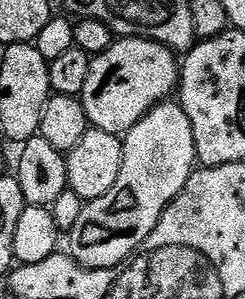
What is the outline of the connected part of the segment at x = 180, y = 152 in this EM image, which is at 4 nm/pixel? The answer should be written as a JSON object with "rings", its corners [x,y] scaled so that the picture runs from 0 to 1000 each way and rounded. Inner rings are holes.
{"rings":[[[673,338],[604,371],[498,465],[498,565],[465,632],[347,676],[318,753],[286,776],[286,849],[355,906],[449,900],[518,880],[584,829],[661,712],[714,672],[804,555],[792,431],[776,391],[718,338]]]}

